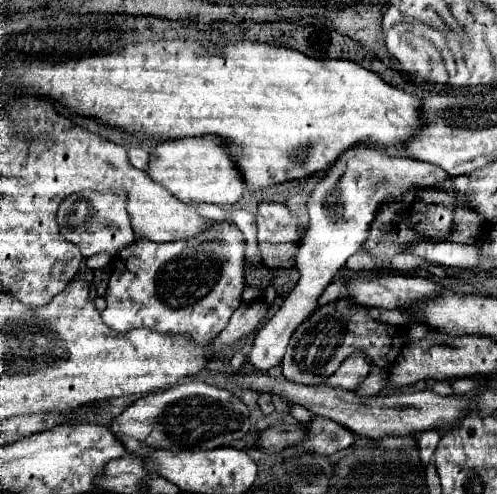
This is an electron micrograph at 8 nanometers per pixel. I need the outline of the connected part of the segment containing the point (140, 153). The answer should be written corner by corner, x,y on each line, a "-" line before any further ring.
129,148
129,162
133,168
147,170
149,163
149,154
143,148

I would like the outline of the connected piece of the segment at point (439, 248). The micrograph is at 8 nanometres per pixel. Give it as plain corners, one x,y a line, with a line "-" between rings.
455,242
415,244
415,248
411,248
411,254
445,266
475,266
481,260
481,250
477,244
455,244

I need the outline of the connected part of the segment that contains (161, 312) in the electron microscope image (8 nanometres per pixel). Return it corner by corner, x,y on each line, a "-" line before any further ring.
217,222
213,226
217,240
207,240
207,234
179,242
149,242
137,240
113,260
113,274
109,278
109,288
105,294
107,308
101,312
103,322
115,332
129,332
133,328
153,328
163,334
183,334
191,336
199,344
209,344
229,322
231,314
241,304
243,292
243,258
245,242
243,232
235,224

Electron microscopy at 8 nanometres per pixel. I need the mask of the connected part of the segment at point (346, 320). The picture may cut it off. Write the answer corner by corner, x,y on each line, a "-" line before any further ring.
339,300
317,308
299,328
293,332
289,350
283,358
283,376
297,384
317,386
325,384
331,374
341,366
341,362
355,352
363,350
367,358
377,366
389,366
401,352
405,332
393,326
381,326
367,316
367,310
353,306
349,300

